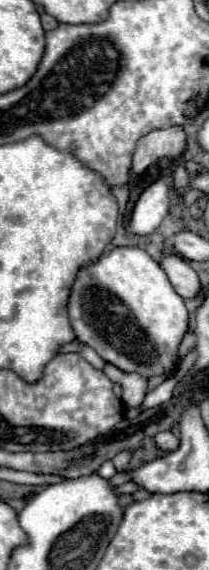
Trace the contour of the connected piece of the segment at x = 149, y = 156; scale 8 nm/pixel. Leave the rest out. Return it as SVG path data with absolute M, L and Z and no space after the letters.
M168 126L160 130L150 130L136 144L136 150L132 156L132 172L140 176L160 158L180 156L184 150L184 138L186 138L184 126Z

